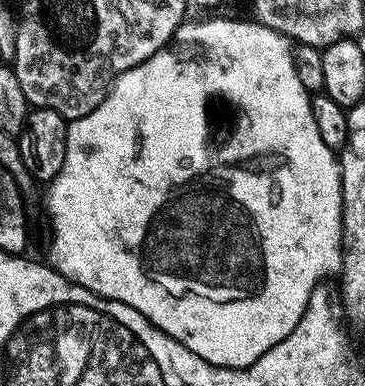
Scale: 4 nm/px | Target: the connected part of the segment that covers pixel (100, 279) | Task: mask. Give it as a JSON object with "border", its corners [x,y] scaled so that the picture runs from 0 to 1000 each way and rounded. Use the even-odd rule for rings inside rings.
{"border":[[[595,44],[586,54],[540,54],[532,65],[515,65],[485,78],[479,111],[438,127],[433,137],[414,142],[414,153],[359,174],[359,184],[326,194],[310,212],[304,238],[282,256],[282,267],[271,267],[271,277],[260,277],[260,288],[227,298],[214,313],[186,316],[178,420],[156,461],[132,482],[134,573],[145,580],[145,617],[134,624],[129,676],[153,707],[181,718],[203,738],[227,744],[274,769],[288,769],[296,780],[323,780],[348,785],[348,795],[370,795],[370,806],[381,806],[381,816],[392,816],[425,847],[436,847],[436,858],[447,858],[468,878],[501,889],[501,899],[512,899],[512,909],[534,909],[534,920],[545,920],[545,930],[556,930],[567,943],[597,946],[614,956],[674,956],[679,946],[699,940],[699,930],[710,930],[742,899],[753,899],[753,889],[764,889],[775,878],[786,878],[786,868],[797,868],[797,858],[808,852],[808,837],[819,837],[819,826],[830,826],[830,806],[844,795],[858,759],[888,731],[879,725],[907,715],[910,707],[915,715],[934,705],[934,422],[918,389],[896,381],[896,370],[885,370],[885,360],[874,350],[874,329],[863,324],[863,298],[852,298],[852,244],[844,231],[830,225],[830,215],[819,215],[819,194],[808,194],[803,117],[792,98],[775,93],[773,85],[759,85],[751,75],[737,75],[729,65],[712,65],[701,49],[636,54],[627,44]],[[581,251],[608,251],[611,259],[630,262],[649,280],[649,316],[641,319],[627,358],[597,386],[573,376],[573,259]]]}

